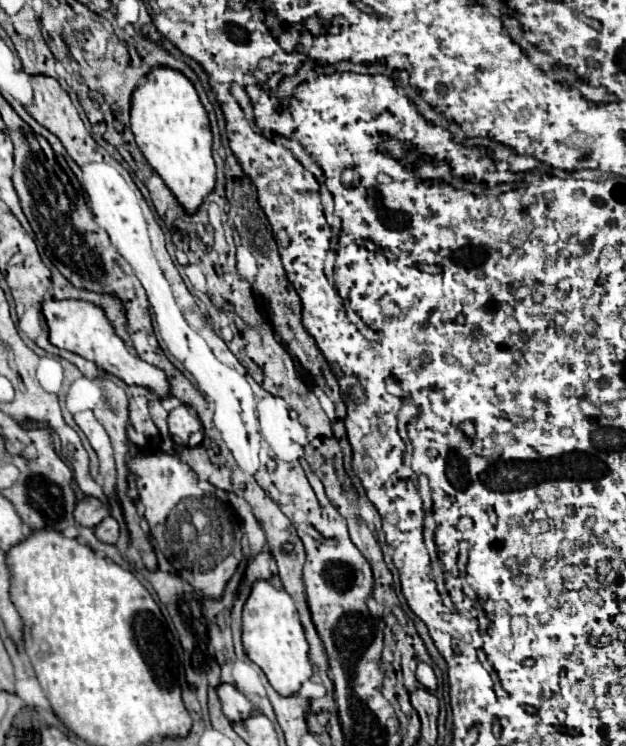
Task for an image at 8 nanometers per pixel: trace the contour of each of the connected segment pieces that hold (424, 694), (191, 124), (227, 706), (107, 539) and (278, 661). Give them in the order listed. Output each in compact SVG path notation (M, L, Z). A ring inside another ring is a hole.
M419 688L410 694L410 702L417 711L419 718L420 713L438 713L438 699L428 690Z
M160 65L150 69L146 81L132 93L130 121L136 143L148 163L164 179L180 205L188 213L194 213L214 189L216 165L212 159L210 121L192 81L172 67Z
M222 683L216 687L216 691L222 703L222 711L230 721L242 721L252 713L252 703L234 685Z
M106 517L100 525L94 527L94 535L102 543L116 543L118 541L118 523L114 517Z
M256 581L256 585L252 585L252 593L242 609L242 643L250 661L264 671L270 685L280 695L298 693L300 685L312 675L312 665L308 663L308 643L296 605L284 589L274 587L270 581Z

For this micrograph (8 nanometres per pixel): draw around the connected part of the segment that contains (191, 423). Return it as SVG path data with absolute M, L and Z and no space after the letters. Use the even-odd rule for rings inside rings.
M180 405L170 411L168 427L170 427L172 437L178 437L182 443L188 443L190 433L202 429L202 423L200 423L198 415L188 405Z

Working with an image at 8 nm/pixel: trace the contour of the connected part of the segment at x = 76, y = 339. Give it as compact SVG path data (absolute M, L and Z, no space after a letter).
M50 299L50 301L42 303L42 313L44 313L46 325L48 325L48 339L58 349L66 349L66 351L72 351L72 353L88 359L88 361L94 361L98 367L102 367L106 373L122 379L126 385L146 387L160 399L172 397L166 373L138 357L134 357L126 349L124 341L114 333L110 321L104 317L100 307L86 303L86 301L54 301L54 299Z

